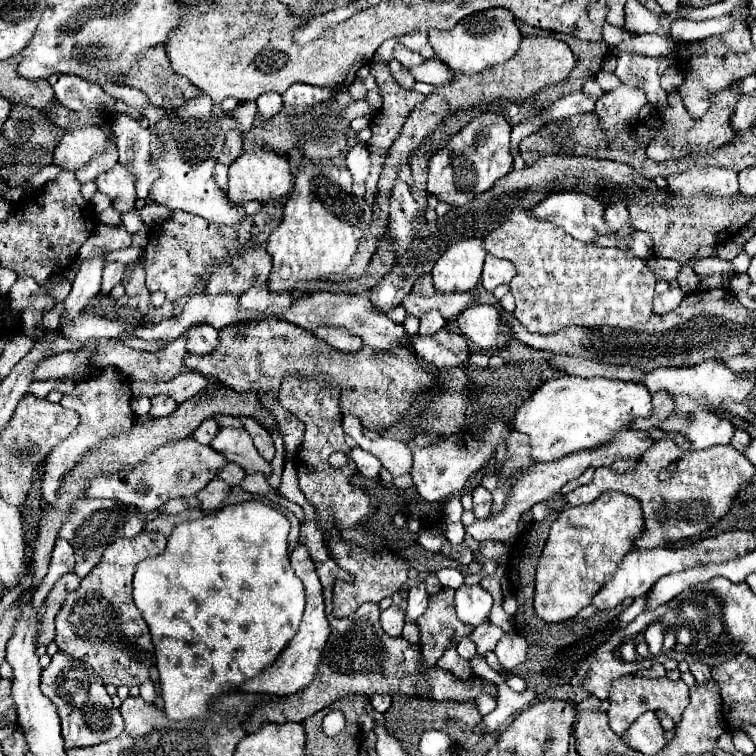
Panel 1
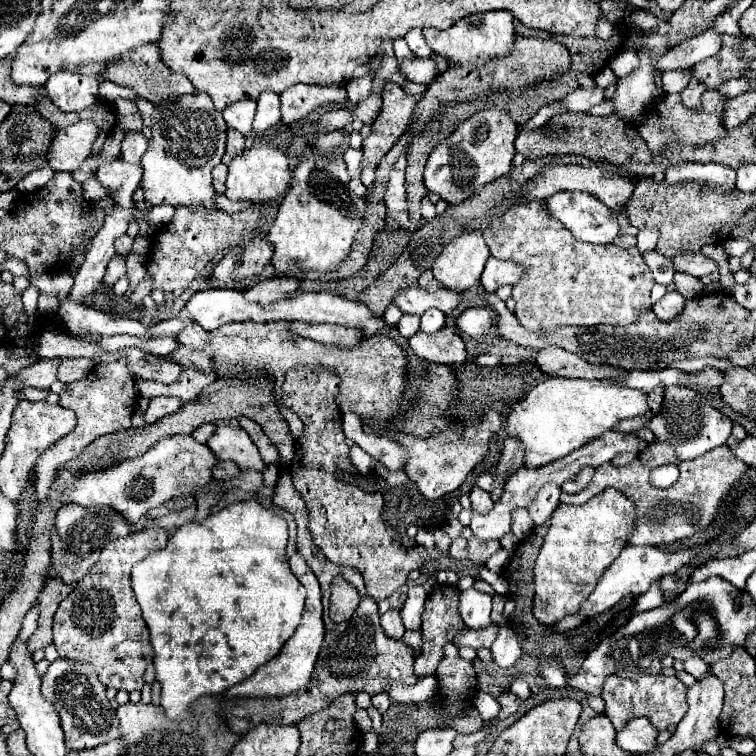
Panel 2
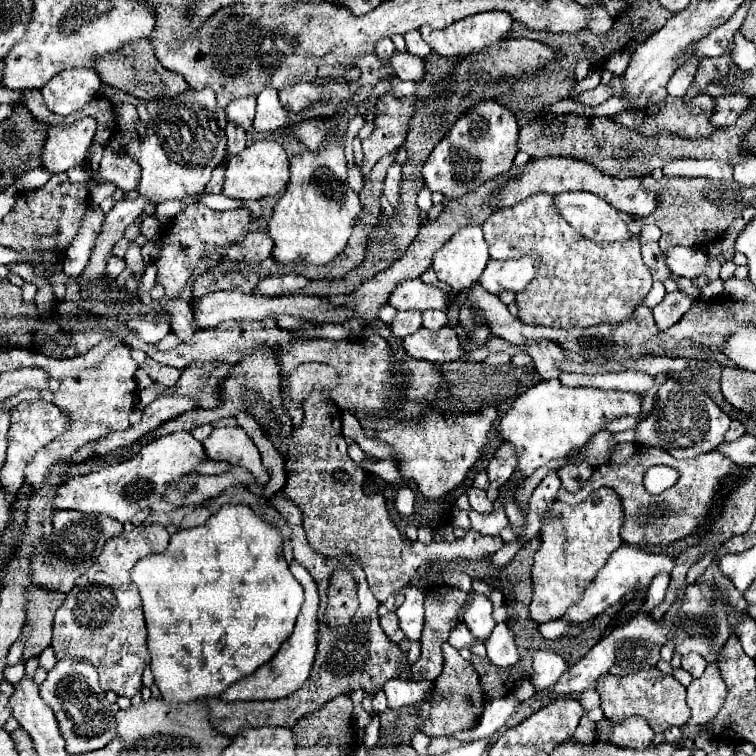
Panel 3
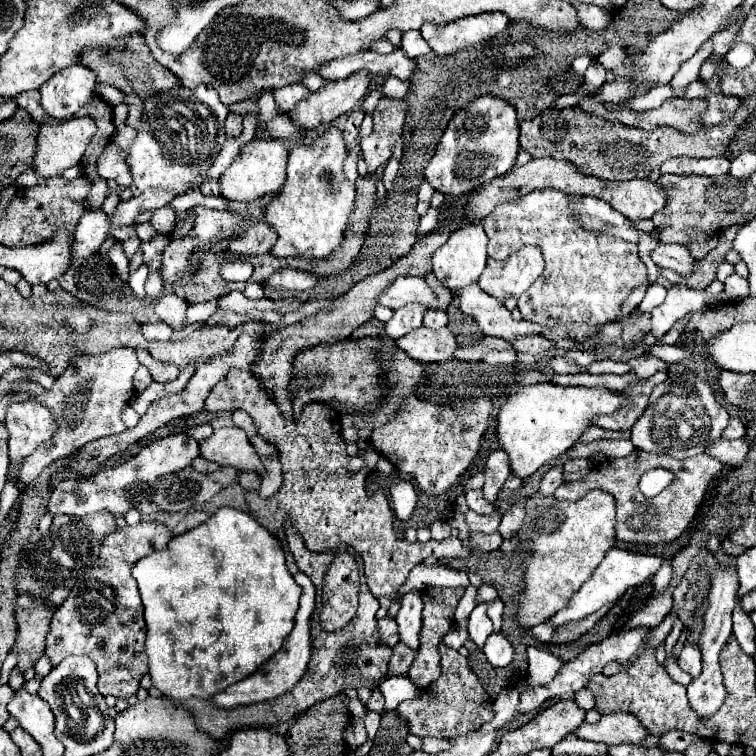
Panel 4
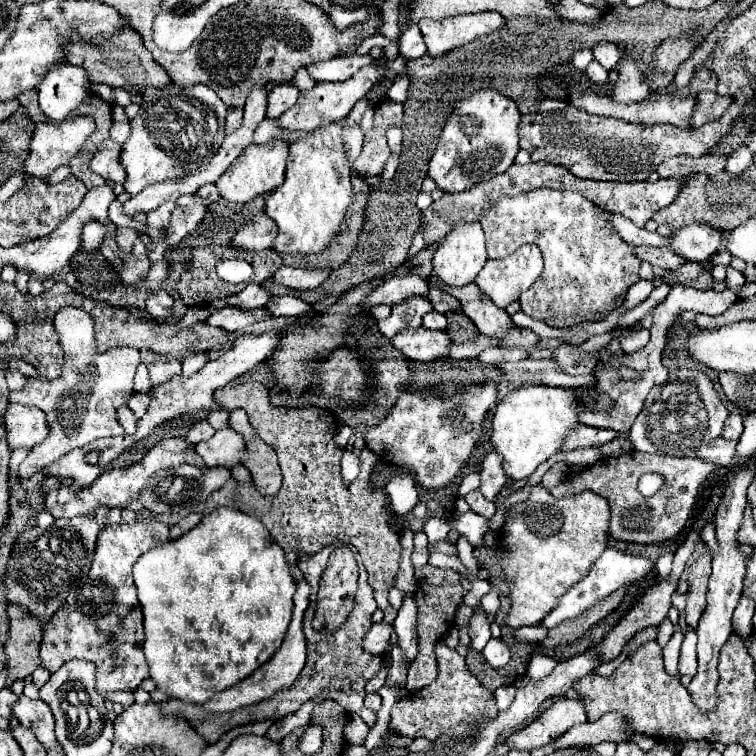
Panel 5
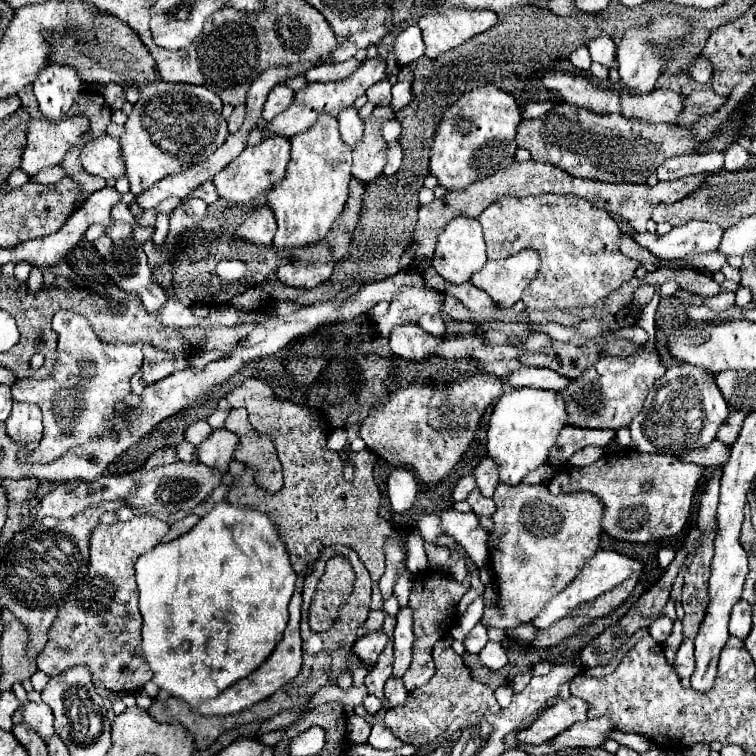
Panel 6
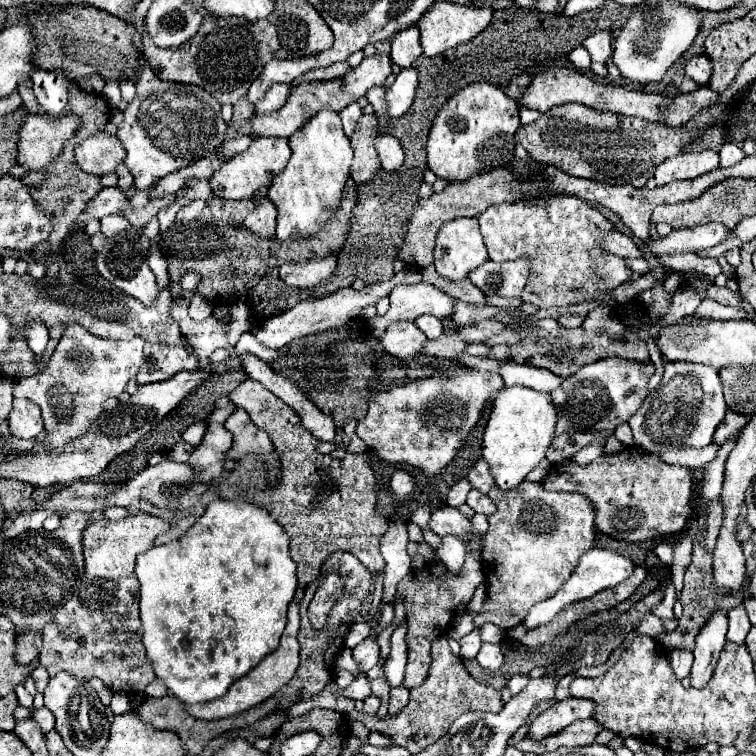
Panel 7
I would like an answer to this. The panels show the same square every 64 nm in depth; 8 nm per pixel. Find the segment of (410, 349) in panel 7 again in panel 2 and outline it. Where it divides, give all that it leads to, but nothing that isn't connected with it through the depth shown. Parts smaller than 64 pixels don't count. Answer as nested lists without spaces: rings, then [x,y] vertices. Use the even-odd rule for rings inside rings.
[[[442,328],[434,334],[426,334],[420,330],[408,338],[408,346],[412,348],[412,352],[418,358],[422,358],[426,362],[448,364],[448,366],[466,362],[464,342],[450,328]]]

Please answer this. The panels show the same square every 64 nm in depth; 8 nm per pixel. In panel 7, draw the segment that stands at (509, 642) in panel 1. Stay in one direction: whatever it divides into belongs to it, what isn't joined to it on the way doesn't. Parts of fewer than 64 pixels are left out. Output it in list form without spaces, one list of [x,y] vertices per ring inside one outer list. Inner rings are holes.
[[[482,644],[476,660],[484,670],[498,670],[504,656],[502,656],[502,650],[498,644]]]

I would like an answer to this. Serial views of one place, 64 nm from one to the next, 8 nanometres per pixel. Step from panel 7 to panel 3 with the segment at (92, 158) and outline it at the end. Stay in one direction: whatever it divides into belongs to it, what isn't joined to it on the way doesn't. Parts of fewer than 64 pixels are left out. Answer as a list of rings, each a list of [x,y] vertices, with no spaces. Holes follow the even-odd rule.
[[[106,150],[100,160],[100,176],[104,182],[112,182],[118,188],[122,188],[122,192],[130,192],[136,190],[136,184],[140,180],[140,170],[138,164],[126,156],[126,152],[116,154]]]

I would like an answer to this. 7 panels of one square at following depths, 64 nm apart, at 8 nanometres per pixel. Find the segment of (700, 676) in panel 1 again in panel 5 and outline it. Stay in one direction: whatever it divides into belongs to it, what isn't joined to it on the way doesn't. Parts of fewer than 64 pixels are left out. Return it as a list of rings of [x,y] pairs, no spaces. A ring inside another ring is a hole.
[[[688,630],[686,636],[684,636],[684,642],[682,642],[682,650],[680,650],[680,664],[678,664],[678,670],[682,676],[694,676],[696,674],[696,632],[694,630]]]

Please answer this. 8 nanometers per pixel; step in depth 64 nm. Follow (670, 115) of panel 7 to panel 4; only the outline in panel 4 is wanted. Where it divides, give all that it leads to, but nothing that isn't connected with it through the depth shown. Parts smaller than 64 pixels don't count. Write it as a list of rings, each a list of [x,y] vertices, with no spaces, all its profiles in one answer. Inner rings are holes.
[[[710,94],[706,96],[706,102],[708,102],[708,108],[700,118],[702,124],[720,124],[740,106],[740,98],[724,96],[724,94]]]

